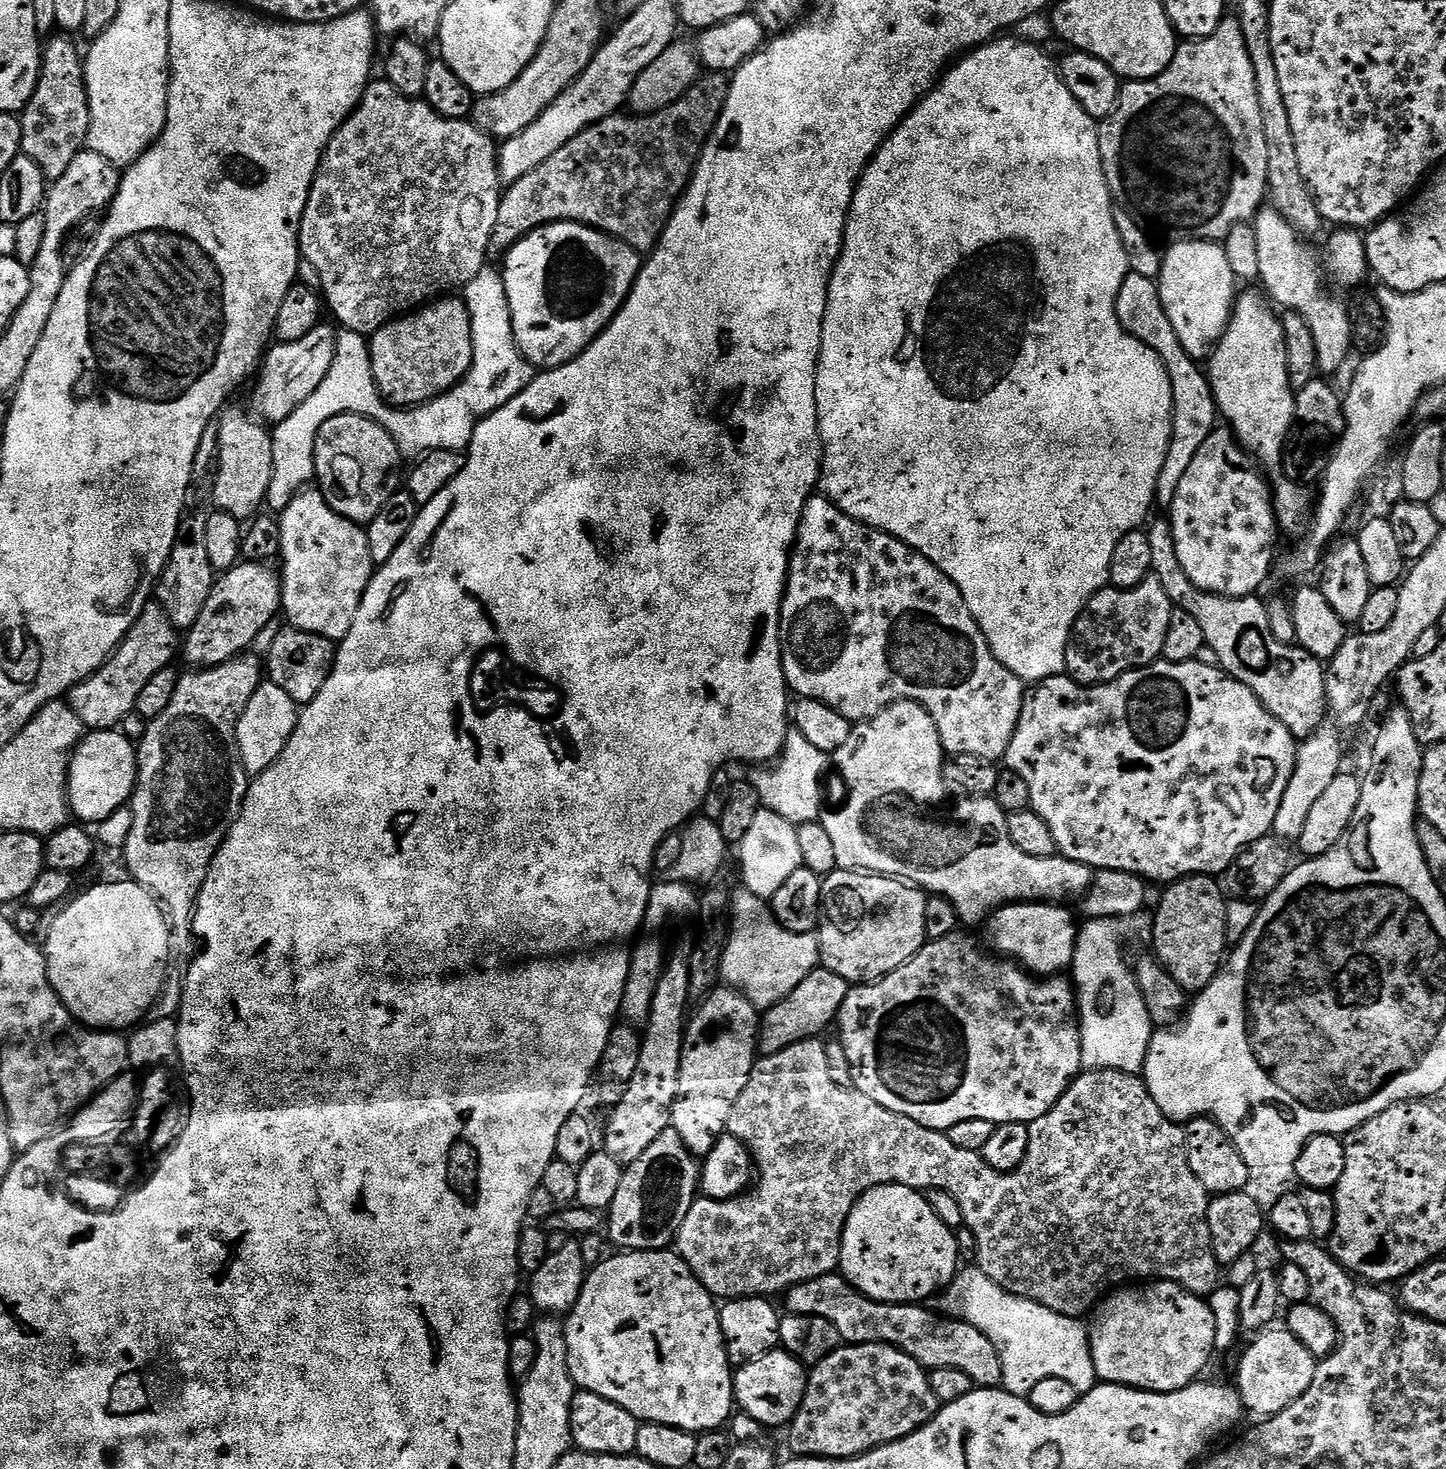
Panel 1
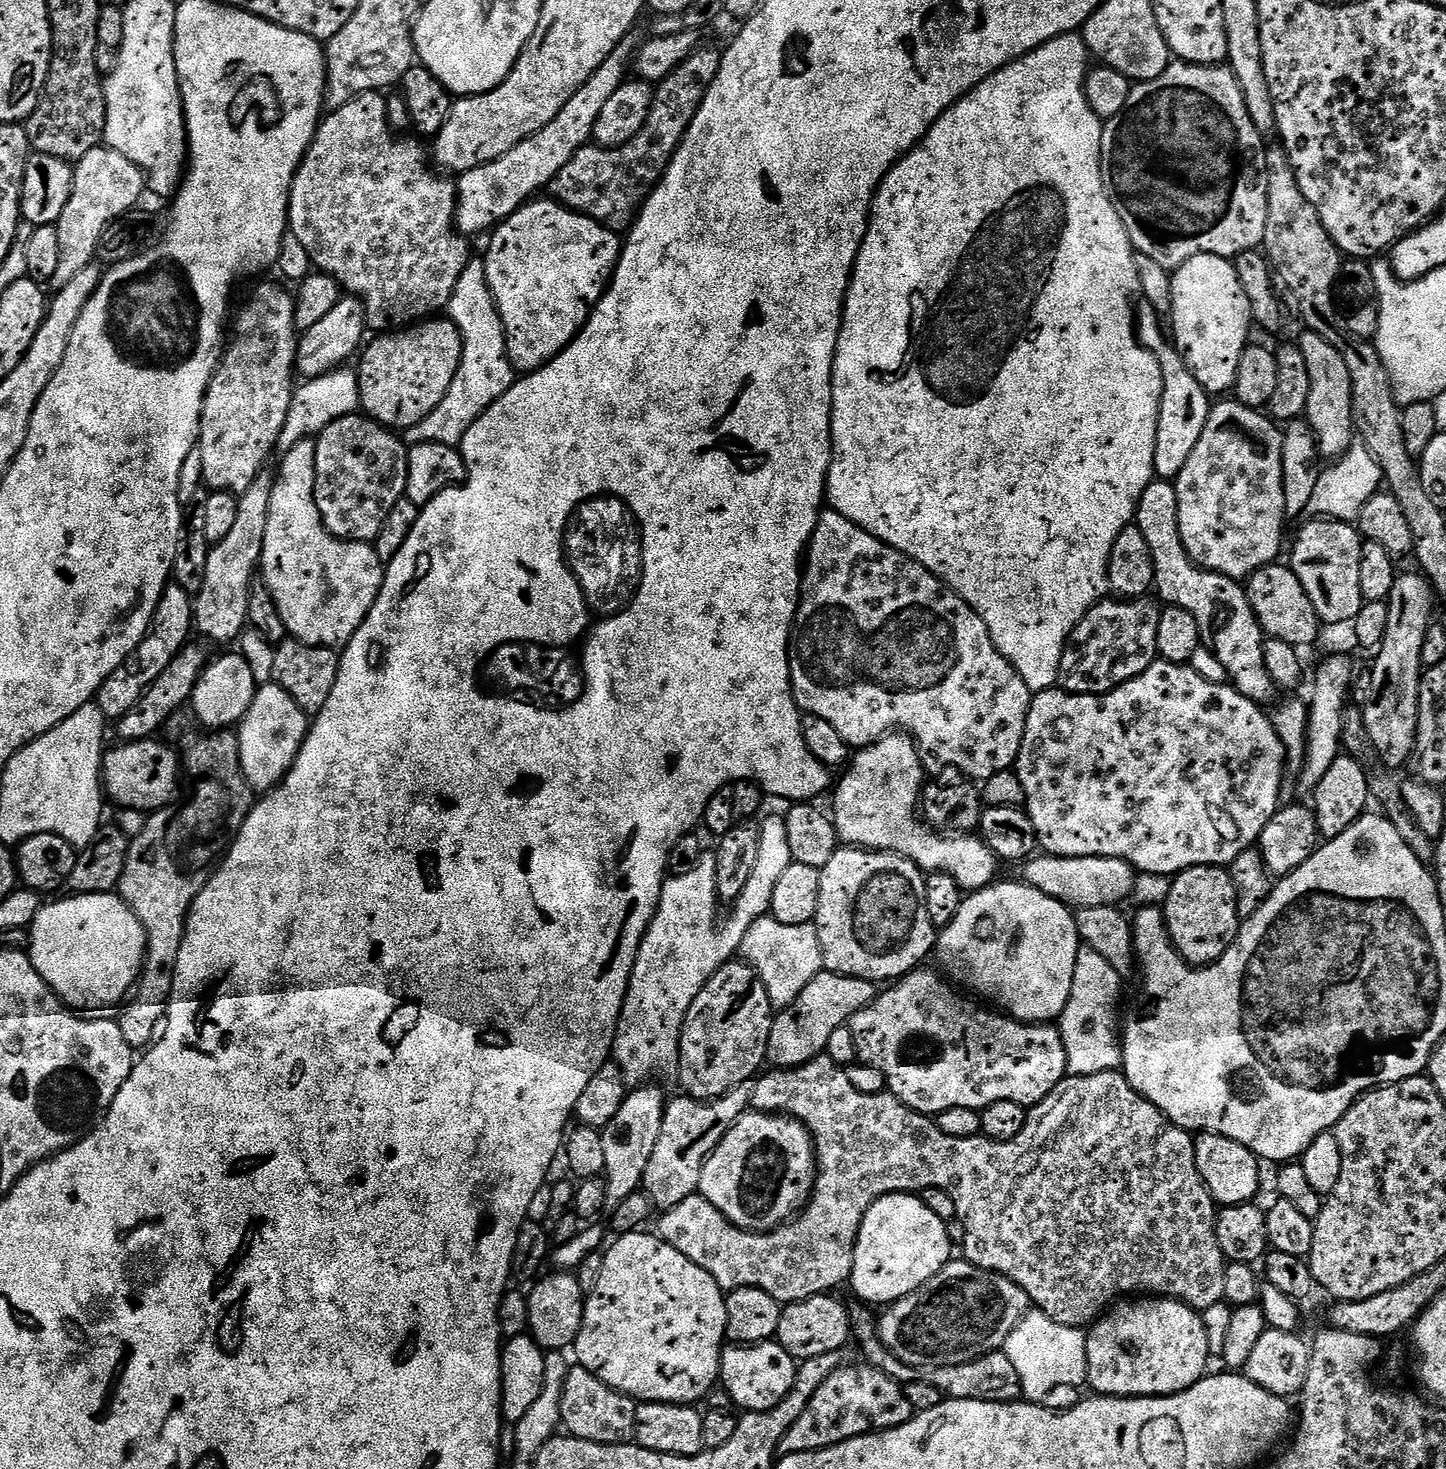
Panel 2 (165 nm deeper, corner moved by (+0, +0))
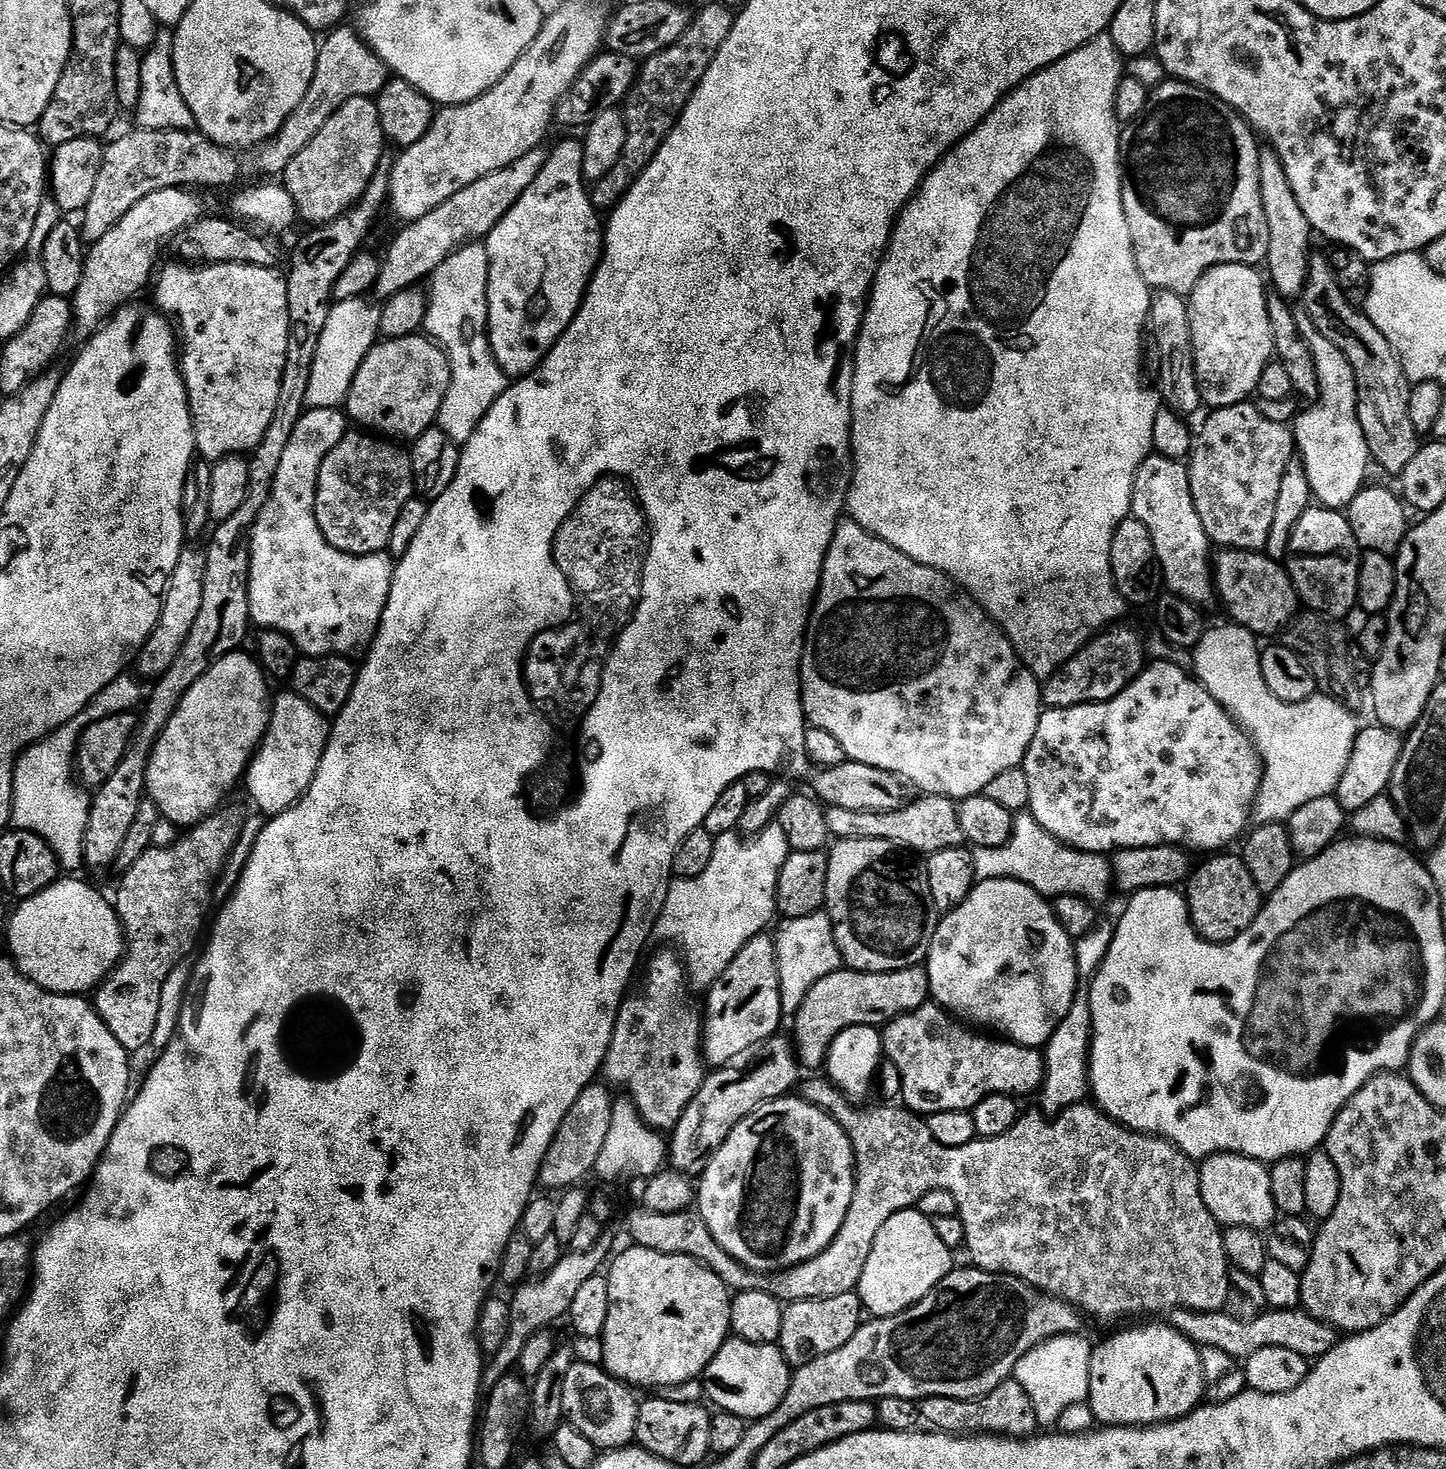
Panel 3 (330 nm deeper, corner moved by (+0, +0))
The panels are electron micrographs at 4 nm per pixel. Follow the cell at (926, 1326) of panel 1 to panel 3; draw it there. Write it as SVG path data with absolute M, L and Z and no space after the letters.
M1014 1378L1003 1380L988 1396L981 1396L979 1400L955 1400L941 1396L926 1398L922 1401L920 1419L924 1422L930 1420L933 1429L953 1434L995 1434L1027 1438L1038 1428L1034 1402L1030 1402L1030 1394L1026 1394L1026 1390L1022 1390Z

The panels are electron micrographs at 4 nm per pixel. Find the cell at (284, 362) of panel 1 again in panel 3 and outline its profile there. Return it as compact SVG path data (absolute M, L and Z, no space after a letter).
M537 150L518 158L510 166L490 174L486 178L478 178L466 190L458 190L454 198L442 202L438 210L426 214L426 218L405 223L404 228L392 240L388 253L380 260L380 273L374 289L375 295L381 298L397 296L400 292L409 291L421 280L427 281L442 262L453 252L464 245L483 241L492 233L494 226L522 198L522 194L538 178L538 170L544 164L545 153Z

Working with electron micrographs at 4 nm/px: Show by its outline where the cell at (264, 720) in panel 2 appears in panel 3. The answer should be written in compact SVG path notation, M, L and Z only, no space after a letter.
M291 690L273 699L268 714L268 729L252 755L246 773L248 796L256 803L255 811L271 818L292 807L307 794L328 745L330 724L323 712Z

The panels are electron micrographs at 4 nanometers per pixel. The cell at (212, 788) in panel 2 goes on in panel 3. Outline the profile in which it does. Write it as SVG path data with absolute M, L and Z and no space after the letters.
M226 807L191 825L168 848L147 848L121 875L124 877L120 880L120 889L114 895L114 907L116 915L120 917L120 927L124 929L126 947L120 963L104 983L95 989L94 1007L110 1034L118 1038L120 1045L129 1054L136 1054L139 1048L147 1049L151 1045L162 988L171 972L181 967L180 959L195 946L200 931L201 936L205 931L204 915L208 912L208 899L212 896L212 879L215 876L217 879L224 872L229 856L239 842L242 827L239 810Z

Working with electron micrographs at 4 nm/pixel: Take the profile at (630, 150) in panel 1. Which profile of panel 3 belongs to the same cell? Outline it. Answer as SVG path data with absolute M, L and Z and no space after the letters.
M712 2L700 13L698 11L695 13L686 34L682 34L682 38L678 38L674 46L648 57L639 65L636 85L629 90L628 98L622 105L624 119L628 121L628 141L614 170L610 170L606 178L595 181L590 192L592 204L597 210L615 208L623 200L624 195L632 189L632 185L640 179L649 162L656 157L656 151L664 145L664 139L680 120L684 107L702 82L706 70L710 70L726 38L730 38L733 19L733 9Z

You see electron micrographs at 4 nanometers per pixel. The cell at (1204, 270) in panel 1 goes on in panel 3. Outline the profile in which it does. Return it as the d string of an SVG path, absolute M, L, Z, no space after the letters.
M1219 264L1187 297L1200 403L1212 410L1245 403L1256 392L1262 370L1274 360L1269 293L1264 292L1265 277L1256 272L1251 264Z

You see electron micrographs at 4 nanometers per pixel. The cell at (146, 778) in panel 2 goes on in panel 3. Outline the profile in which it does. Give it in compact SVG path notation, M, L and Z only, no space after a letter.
M244 650L229 652L209 668L208 672L180 699L176 712L168 720L146 766L144 786L146 796L156 805L161 817L177 826L191 826L209 816L224 801L226 792L245 779L248 763L260 746L260 739L268 729L270 695L266 673L259 663Z

